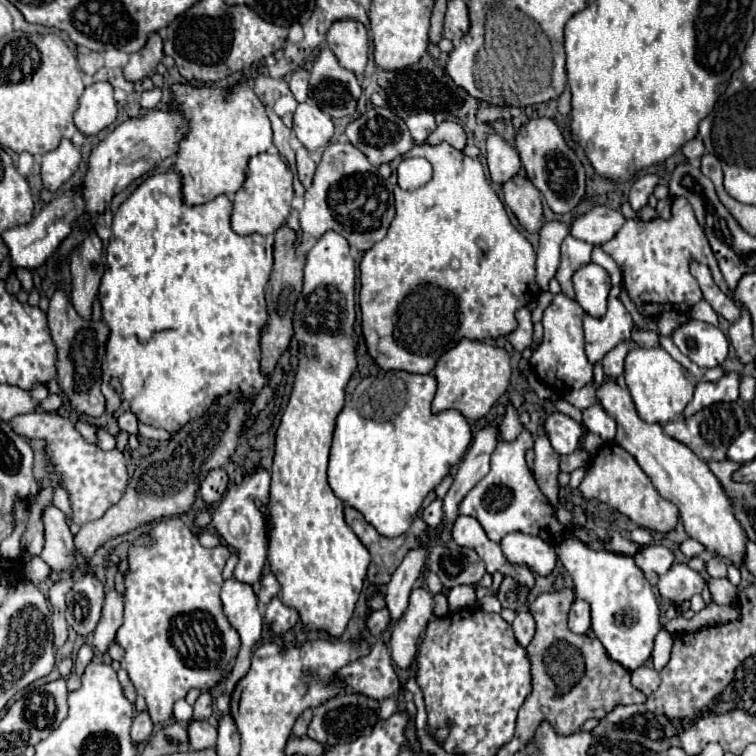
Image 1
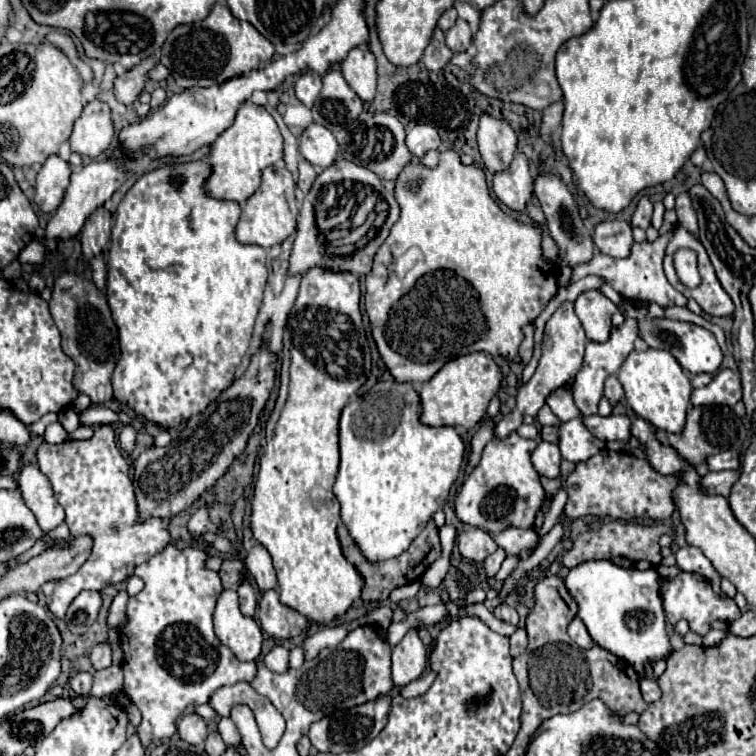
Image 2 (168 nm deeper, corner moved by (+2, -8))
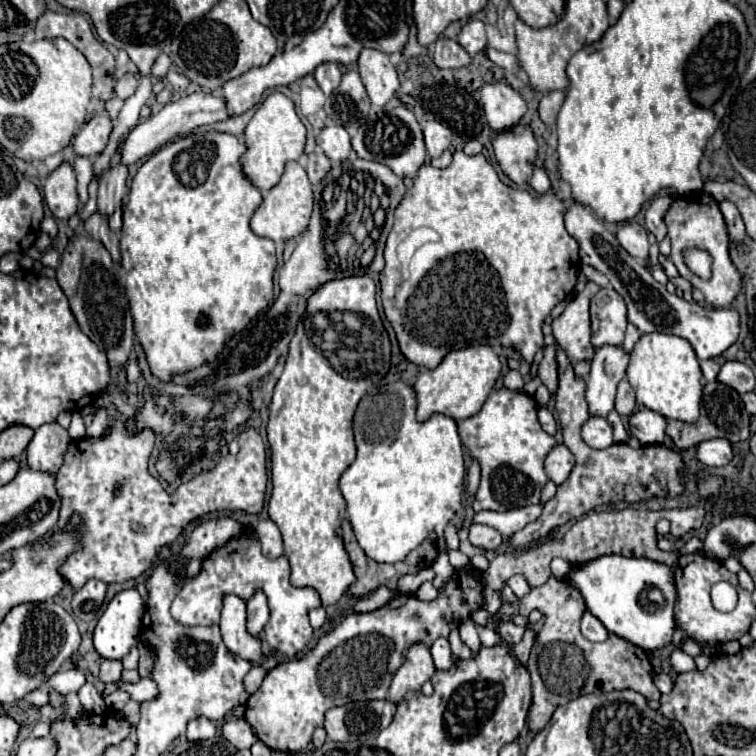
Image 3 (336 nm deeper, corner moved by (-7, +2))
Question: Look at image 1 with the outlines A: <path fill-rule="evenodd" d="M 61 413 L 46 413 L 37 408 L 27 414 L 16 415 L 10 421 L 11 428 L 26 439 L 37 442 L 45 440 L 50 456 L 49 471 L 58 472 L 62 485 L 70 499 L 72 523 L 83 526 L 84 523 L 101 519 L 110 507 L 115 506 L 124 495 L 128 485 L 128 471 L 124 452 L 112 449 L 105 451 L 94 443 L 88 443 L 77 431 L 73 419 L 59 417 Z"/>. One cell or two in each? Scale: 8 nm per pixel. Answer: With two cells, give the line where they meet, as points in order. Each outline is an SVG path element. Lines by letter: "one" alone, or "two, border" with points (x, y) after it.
A: one

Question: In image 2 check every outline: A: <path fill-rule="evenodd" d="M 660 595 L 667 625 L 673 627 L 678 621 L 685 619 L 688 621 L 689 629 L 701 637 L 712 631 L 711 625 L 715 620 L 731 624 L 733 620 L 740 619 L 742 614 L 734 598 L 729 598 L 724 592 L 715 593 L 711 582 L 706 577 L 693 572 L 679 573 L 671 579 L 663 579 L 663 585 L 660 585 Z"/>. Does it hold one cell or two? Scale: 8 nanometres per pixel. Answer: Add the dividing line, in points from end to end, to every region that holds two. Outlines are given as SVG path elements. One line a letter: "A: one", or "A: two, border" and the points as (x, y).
A: one

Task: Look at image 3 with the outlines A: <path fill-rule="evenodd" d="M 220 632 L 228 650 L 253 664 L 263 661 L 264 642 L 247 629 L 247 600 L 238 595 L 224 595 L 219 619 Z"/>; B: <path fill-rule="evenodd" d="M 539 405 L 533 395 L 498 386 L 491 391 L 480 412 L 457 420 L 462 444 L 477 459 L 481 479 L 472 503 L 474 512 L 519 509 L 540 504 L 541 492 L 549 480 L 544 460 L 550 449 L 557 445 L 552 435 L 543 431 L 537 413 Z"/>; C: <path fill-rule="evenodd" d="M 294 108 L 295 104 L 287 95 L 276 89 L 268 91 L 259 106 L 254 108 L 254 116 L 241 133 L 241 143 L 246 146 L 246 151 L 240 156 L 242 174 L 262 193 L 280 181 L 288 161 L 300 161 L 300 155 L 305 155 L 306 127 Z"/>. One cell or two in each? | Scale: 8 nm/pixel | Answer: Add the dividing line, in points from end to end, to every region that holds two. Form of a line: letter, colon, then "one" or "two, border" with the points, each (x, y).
A: one
B: one
C: one

